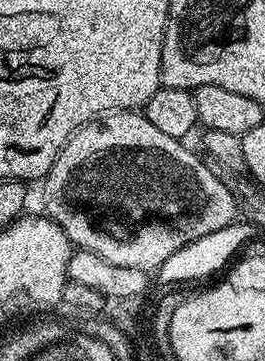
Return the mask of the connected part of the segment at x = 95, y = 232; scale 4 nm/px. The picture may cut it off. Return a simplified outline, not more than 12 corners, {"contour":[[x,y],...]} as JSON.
{"contour":[[143,112],[73,134],[43,179],[73,247],[155,271],[238,218]]}

